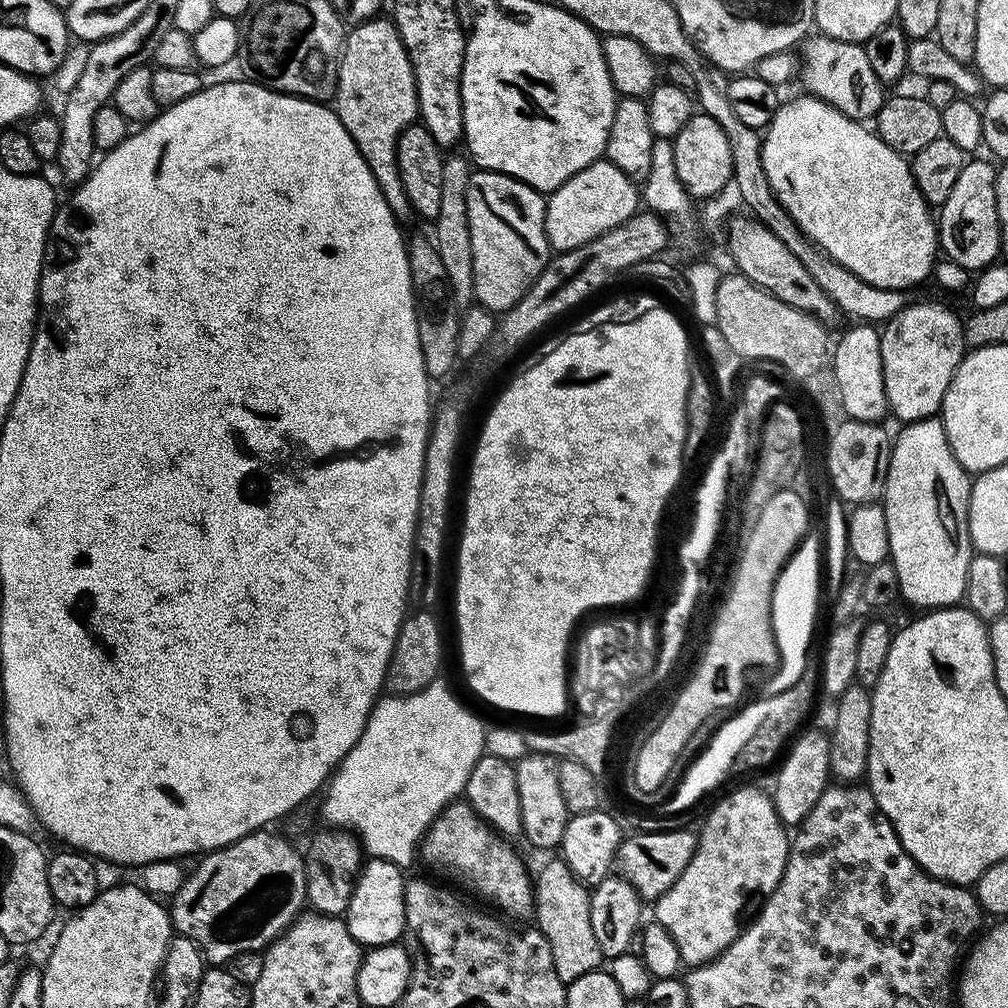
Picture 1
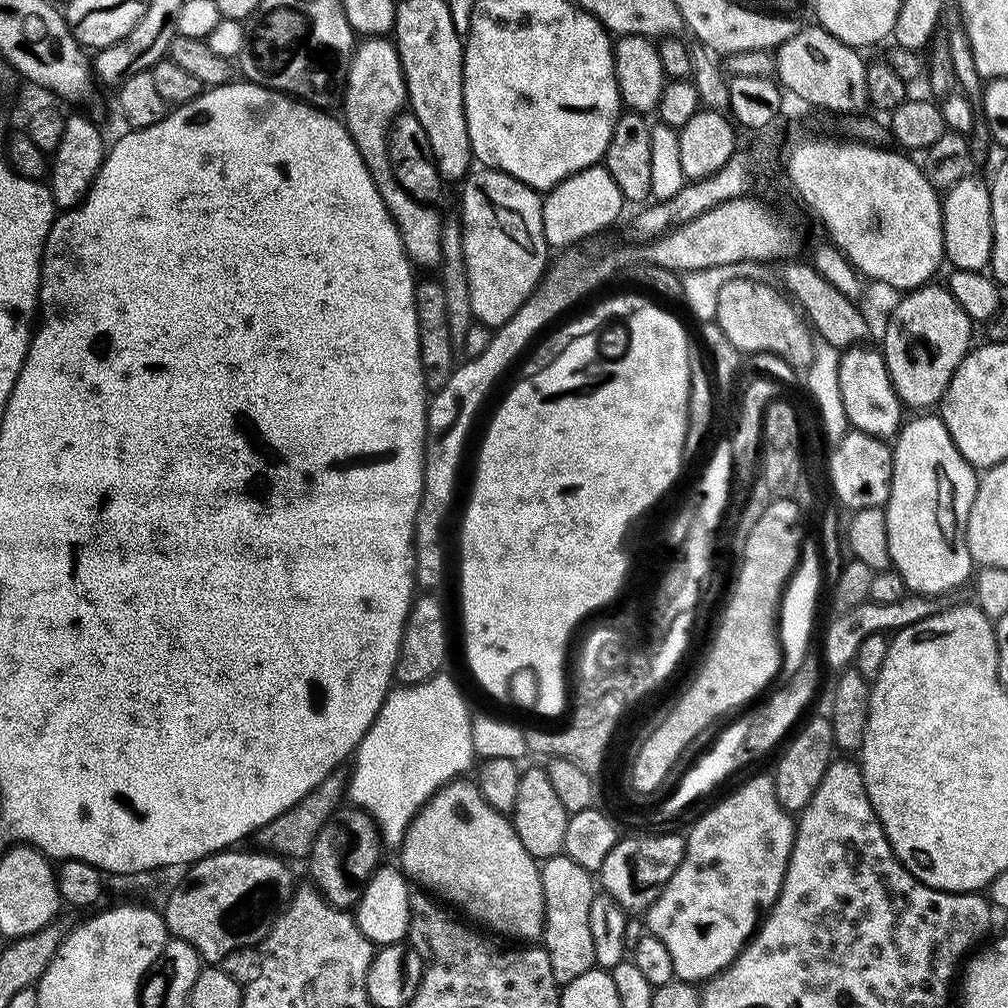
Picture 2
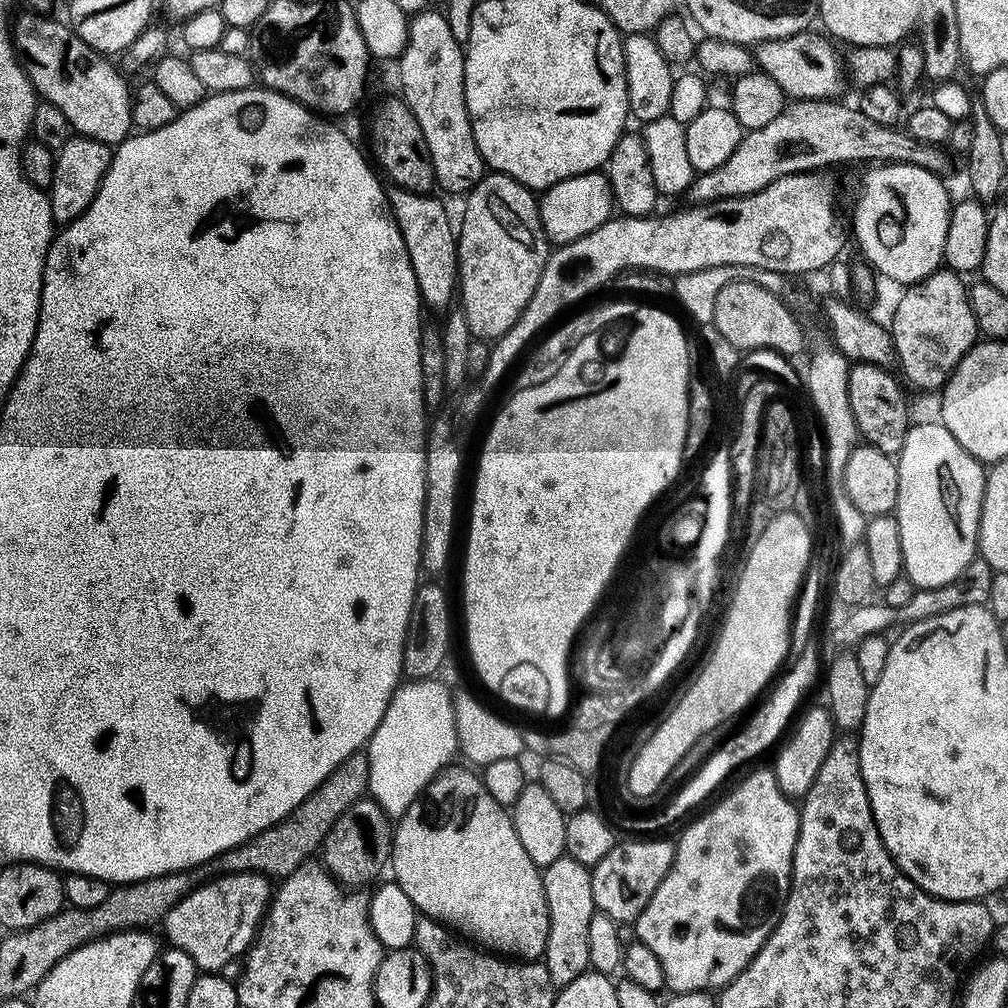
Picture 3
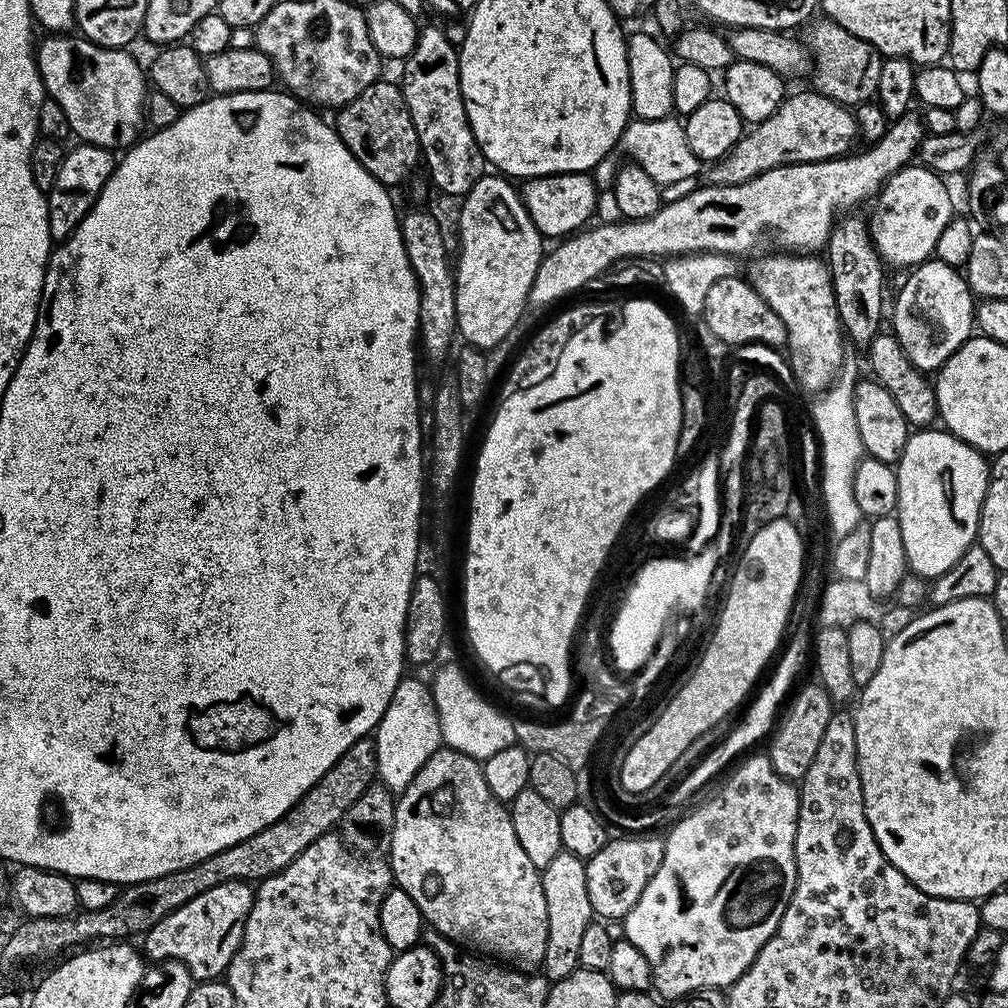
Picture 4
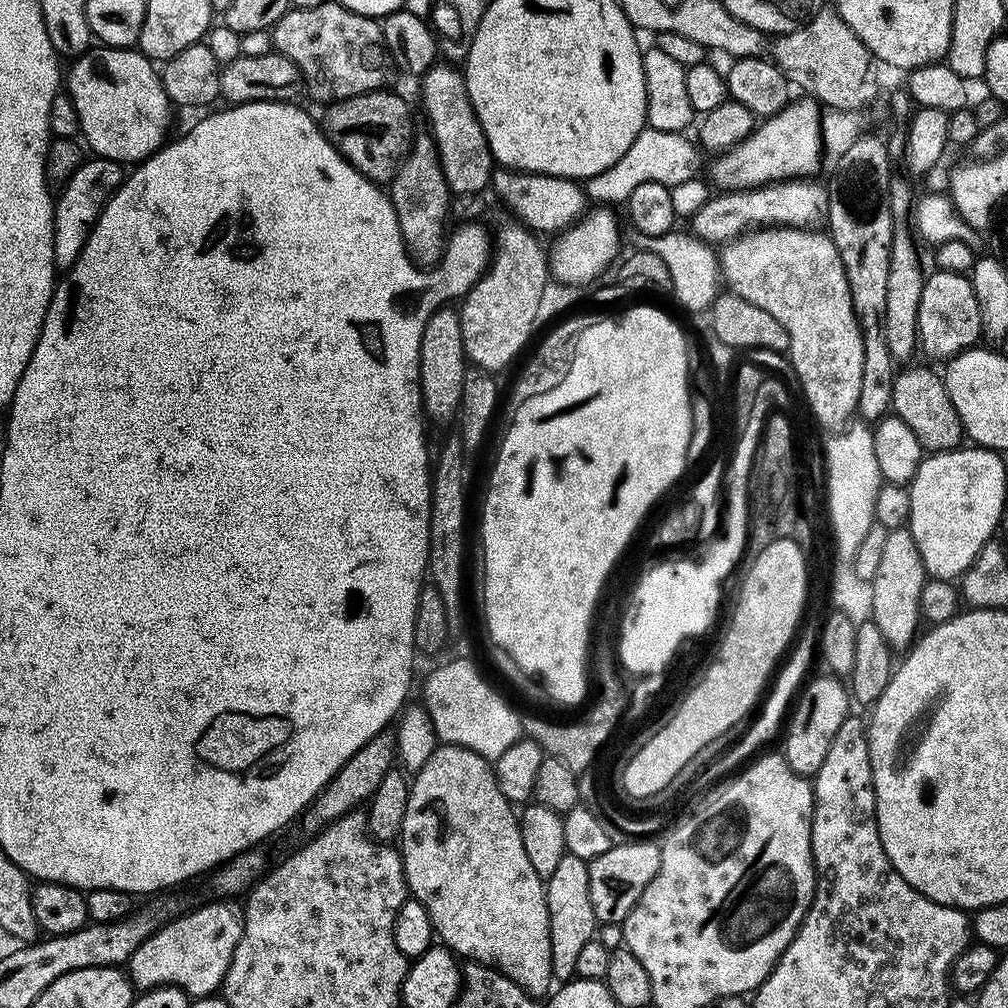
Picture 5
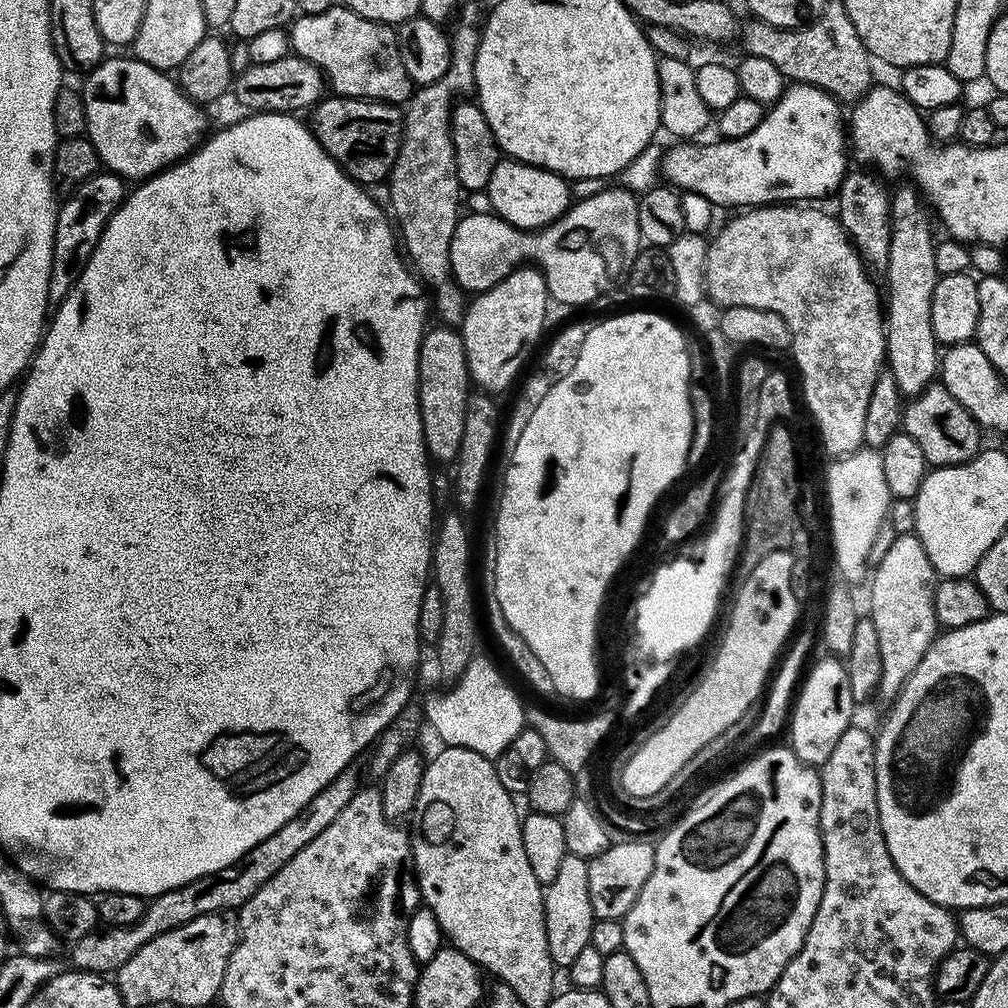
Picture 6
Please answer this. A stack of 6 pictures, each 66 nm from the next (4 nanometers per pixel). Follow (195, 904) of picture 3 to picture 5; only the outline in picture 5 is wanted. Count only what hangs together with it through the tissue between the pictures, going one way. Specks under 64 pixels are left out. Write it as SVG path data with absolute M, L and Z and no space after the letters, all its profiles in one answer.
M212 898L193 912L185 911L146 938L126 963L126 975L137 989L147 990L157 986L171 986L187 992L189 997L211 996L223 985L224 975L234 958L234 950L244 937L244 909L235 899Z

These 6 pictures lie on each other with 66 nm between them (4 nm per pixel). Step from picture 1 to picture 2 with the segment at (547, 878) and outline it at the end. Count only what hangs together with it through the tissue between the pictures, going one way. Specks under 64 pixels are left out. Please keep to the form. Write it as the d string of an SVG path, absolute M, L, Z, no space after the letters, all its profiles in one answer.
M563 854L550 857L539 867L542 898L545 899L542 946L550 954L550 970L554 970L557 984L563 986L597 967L594 937L590 934L590 906L598 895L598 884L593 873L578 866L574 858Z

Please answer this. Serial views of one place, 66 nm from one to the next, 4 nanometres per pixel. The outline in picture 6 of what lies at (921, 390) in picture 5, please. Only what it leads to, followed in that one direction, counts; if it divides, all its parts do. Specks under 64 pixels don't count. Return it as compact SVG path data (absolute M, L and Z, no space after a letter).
M940 382L930 383L919 395L903 405L902 428L907 436L918 442L918 446L922 446L925 465L932 468L964 464L975 458L982 448L980 425L965 410L962 402L958 402L958 398L954 398L954 394L950 394L950 390Z

